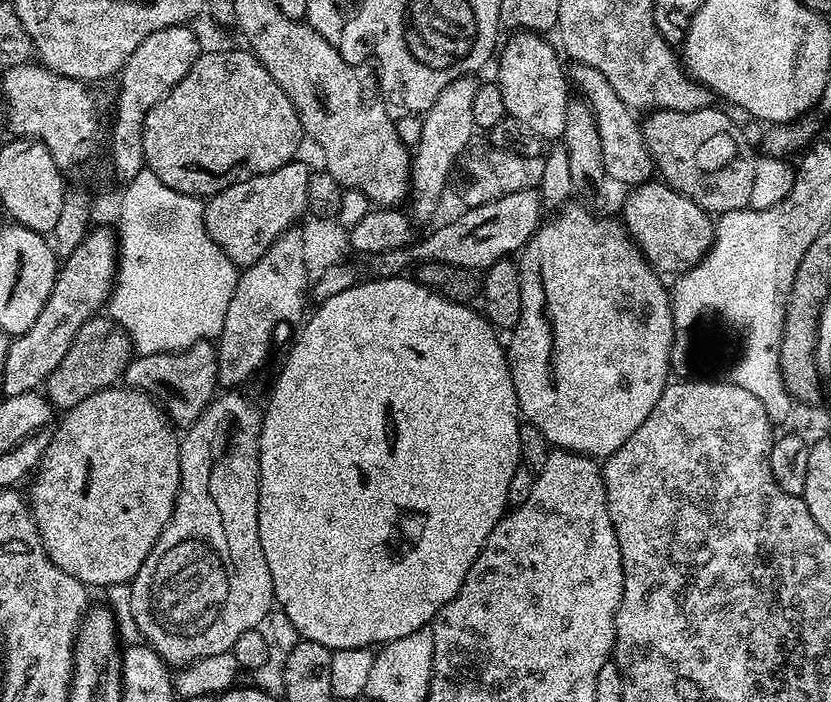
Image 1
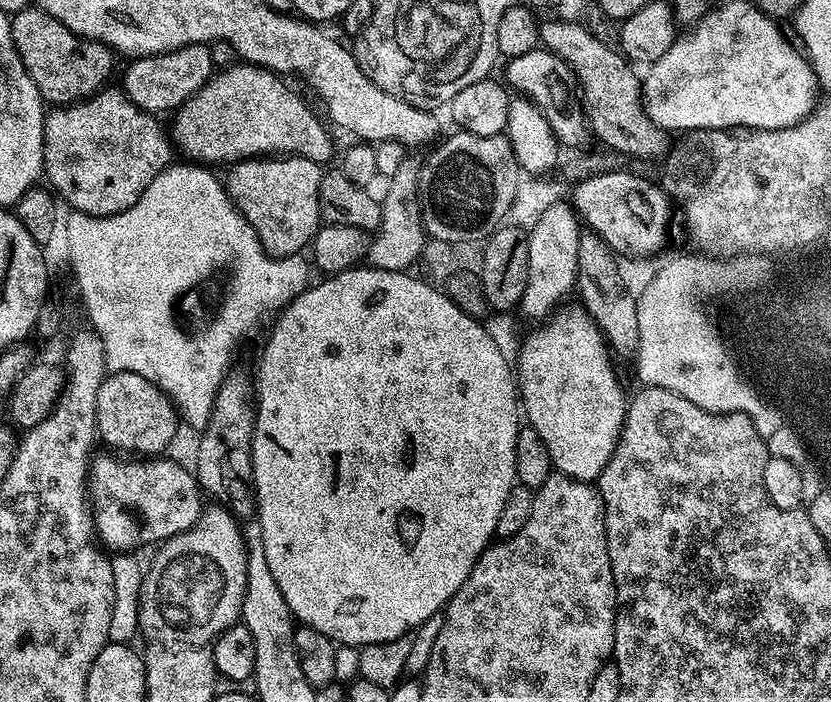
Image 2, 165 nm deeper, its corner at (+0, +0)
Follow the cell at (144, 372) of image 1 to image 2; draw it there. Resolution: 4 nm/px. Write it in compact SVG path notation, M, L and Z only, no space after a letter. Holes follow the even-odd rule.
M113 372L105 375L103 382L98 386L98 394L96 395L96 431L101 441L105 440L109 444L109 449L120 450L116 448L122 448L123 453L126 454L164 454L168 448L168 443L176 436L176 420L178 424L178 413L176 406L173 403L171 397L167 395L157 384L150 382L146 378L142 378L142 374L130 374L129 372Z

